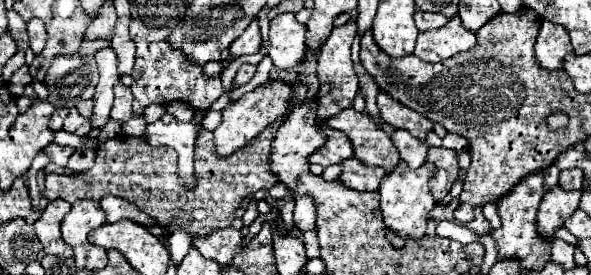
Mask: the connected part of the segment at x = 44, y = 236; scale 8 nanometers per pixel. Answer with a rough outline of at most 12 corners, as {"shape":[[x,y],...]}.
{"shape":[[53,200],[33,224],[45,254],[73,256],[61,238],[61,220],[71,206]]}

